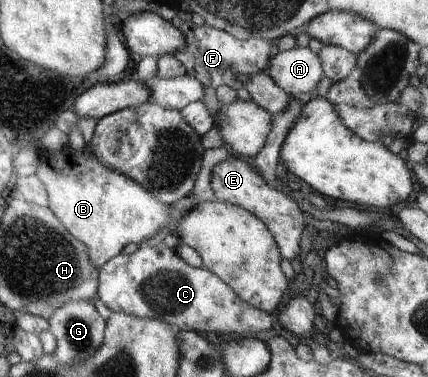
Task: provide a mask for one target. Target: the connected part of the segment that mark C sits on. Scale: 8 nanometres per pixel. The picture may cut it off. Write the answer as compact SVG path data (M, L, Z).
M139 247L132 255L120 253L110 258L99 269L99 286L96 298L101 299L112 312L124 312L139 318L157 319L166 322L178 331L206 333L258 333L276 327L273 314L248 305L240 296L207 267L194 267L184 261L174 249L165 247Z

